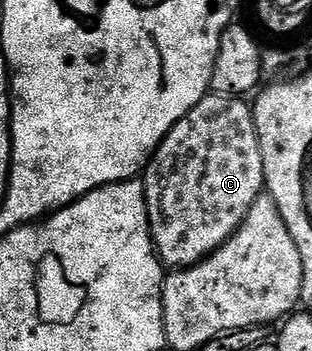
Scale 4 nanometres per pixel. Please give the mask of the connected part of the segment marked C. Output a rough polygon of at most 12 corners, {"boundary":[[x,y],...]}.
{"boundary":[[207,93],[144,170],[177,271],[263,196],[251,102]]}

